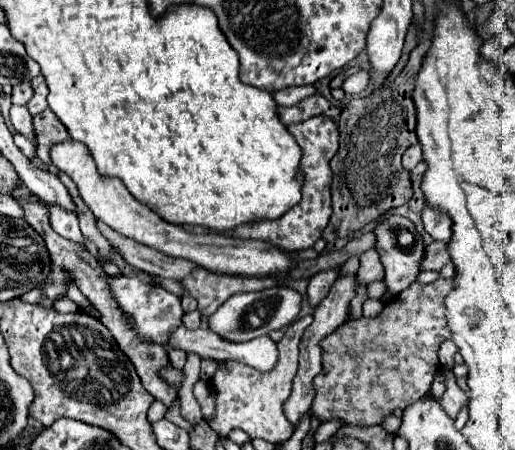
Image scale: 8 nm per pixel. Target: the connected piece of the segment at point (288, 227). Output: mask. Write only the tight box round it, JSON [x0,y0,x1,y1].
[233,117,339,251]

